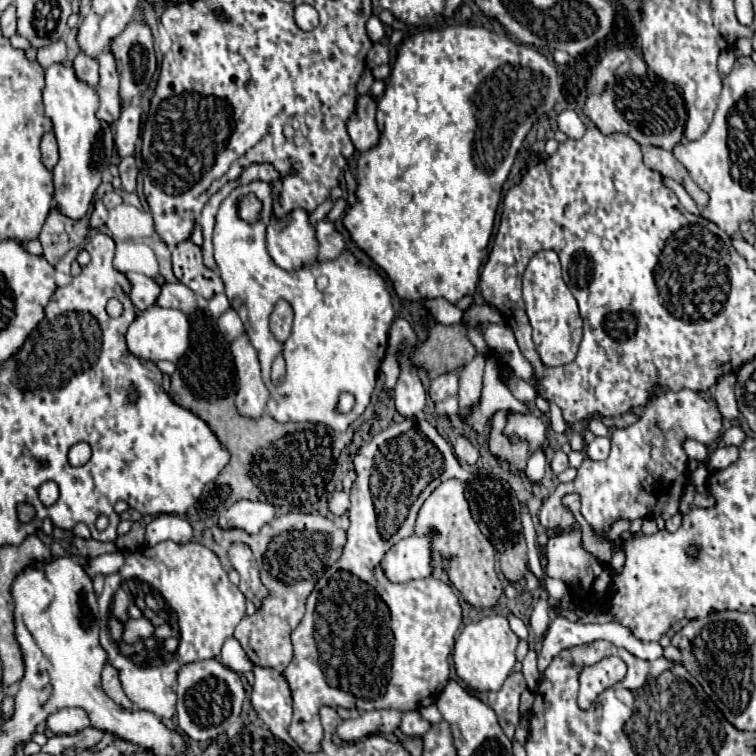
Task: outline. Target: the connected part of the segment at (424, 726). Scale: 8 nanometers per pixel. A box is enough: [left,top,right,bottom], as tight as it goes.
[399,710,431,738]

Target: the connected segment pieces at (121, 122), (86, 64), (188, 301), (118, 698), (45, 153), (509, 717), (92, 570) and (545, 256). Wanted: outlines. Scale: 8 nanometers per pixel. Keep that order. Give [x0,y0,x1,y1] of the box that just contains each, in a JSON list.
[[115,106,141,156],[73,54,99,86],[157,282,197,314],[101,664,133,708],[39,132,59,170],[489,672,527,740],[85,552,123,578],[523,250,583,366]]

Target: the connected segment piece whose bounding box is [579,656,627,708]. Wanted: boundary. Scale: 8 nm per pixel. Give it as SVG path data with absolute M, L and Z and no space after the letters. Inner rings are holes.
M607 656L595 666L583 666L579 674L579 706L589 708L603 690L619 684L625 678L625 672L627 666L617 656Z

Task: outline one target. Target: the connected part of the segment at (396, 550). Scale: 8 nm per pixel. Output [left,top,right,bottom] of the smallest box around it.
[383,536,431,582]

